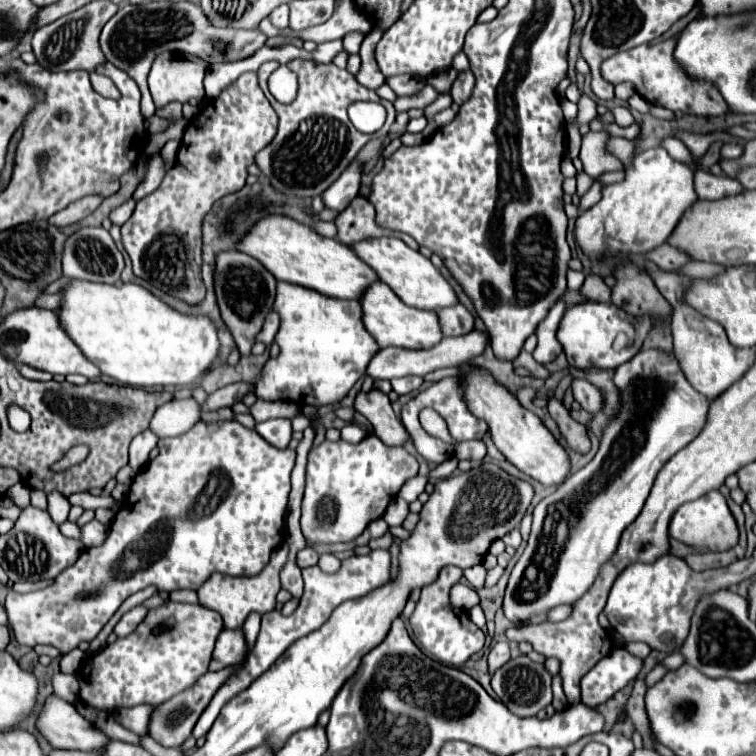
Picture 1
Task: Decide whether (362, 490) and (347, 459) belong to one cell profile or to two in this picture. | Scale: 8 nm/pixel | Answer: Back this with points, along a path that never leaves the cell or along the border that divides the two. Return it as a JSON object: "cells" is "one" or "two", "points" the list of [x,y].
{"cells":"one","points":[[363,479],[364,463]]}

